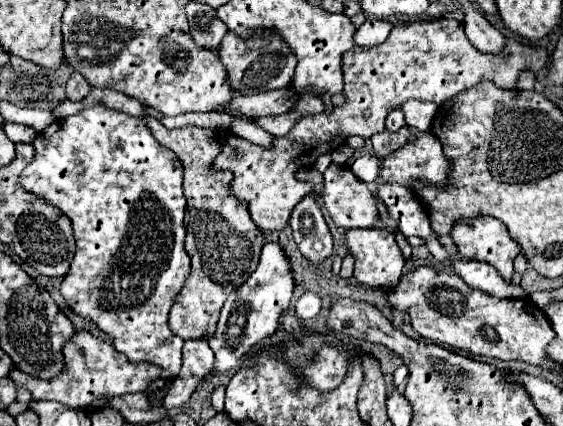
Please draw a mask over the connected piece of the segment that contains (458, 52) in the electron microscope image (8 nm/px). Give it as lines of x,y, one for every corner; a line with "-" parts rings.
441,18
395,24
383,44
373,48
355,46
343,54
341,64
345,78
343,92
347,96
347,102
333,108
331,114
321,112
301,118
289,132
289,136
275,138
275,152
263,150
247,140
233,136
231,132
221,132
219,136
223,152
215,160
215,168
233,172
233,196
247,202
253,222
263,232
283,230
295,204
311,192
313,184
301,184
295,178
295,172
299,168
313,166
319,154
333,150
347,136
359,134
363,138
369,138
375,132
383,132
385,116
411,98
441,104
457,92
473,88
481,80
491,80
499,88
515,88
521,70
529,68
533,72
539,72
541,68
545,68
547,50
525,46
515,38
507,38
501,52
485,54
469,42
461,22
453,18

